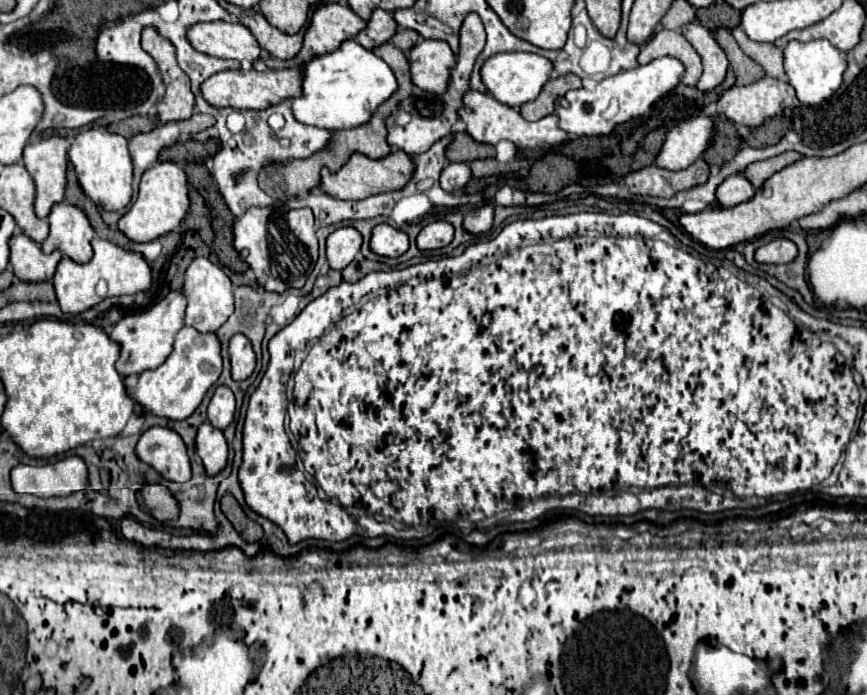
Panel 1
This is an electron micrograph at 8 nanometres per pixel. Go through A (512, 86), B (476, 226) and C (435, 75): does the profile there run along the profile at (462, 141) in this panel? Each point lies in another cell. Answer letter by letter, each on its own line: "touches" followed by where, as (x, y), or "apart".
A: apart
B: apart
C: apart

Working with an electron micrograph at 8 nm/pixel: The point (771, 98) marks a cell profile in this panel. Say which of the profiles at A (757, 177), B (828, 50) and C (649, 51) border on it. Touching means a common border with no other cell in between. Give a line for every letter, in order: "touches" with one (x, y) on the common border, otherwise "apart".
A: apart
B: touches (795, 91)
C: apart

